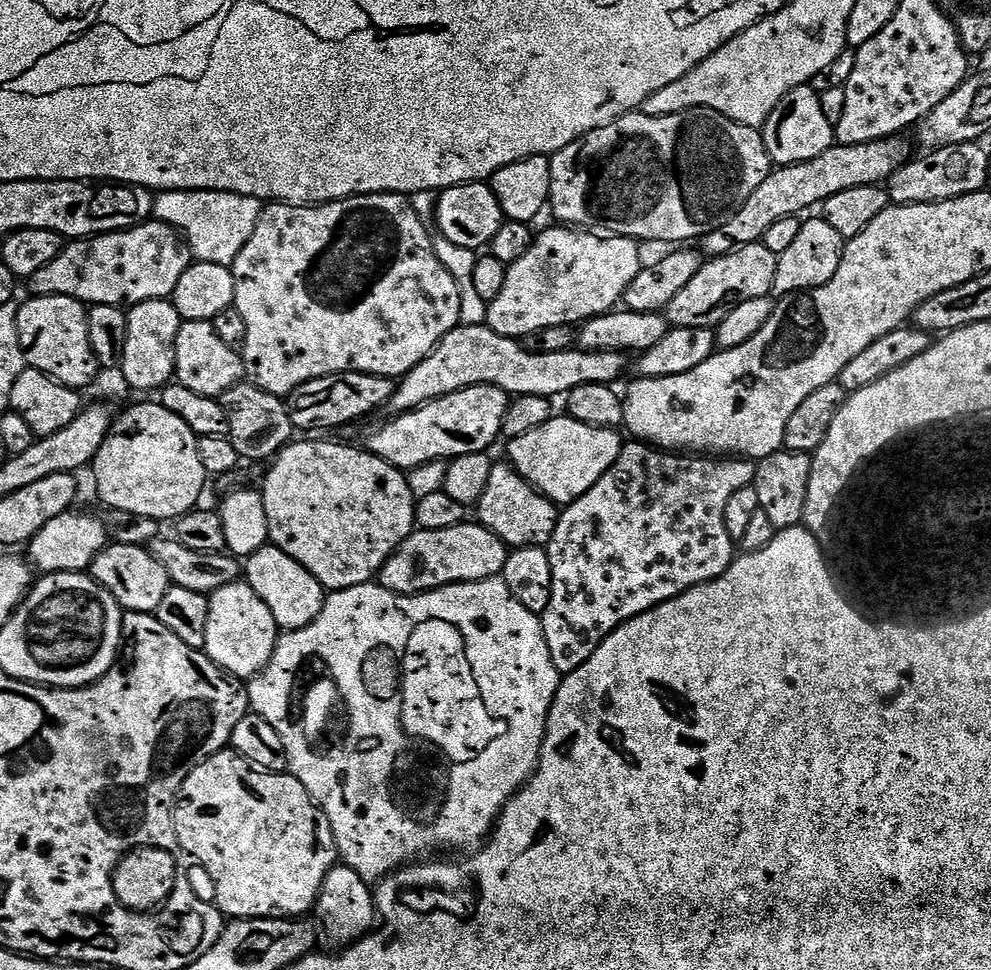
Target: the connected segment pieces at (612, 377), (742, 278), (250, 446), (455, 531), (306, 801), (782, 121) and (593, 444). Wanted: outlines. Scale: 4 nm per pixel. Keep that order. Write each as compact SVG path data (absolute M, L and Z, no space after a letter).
M487 324L463 325L454 329L414 370L410 370L395 385L392 398L386 408L389 413L415 412L431 400L449 396L459 388L479 384L498 386L509 397L546 396L563 397L574 386L587 384L615 385L624 372L625 353L585 352L530 352L519 339L498 334Z
M763 242L758 244L741 244L733 247L725 256L713 256L678 290L674 302L666 309L668 323L673 328L710 328L716 325L742 302L750 302L750 298L762 298L769 295L774 286L776 273L776 257L766 250Z
M241 382L224 392L220 401L228 416L227 436L234 443L234 448L238 450L241 459L247 461L271 459L293 439L294 429L287 405L281 397L271 395L250 382Z
M479 522L450 526L450 530L414 530L380 569L378 582L383 588L402 596L432 592L447 584L465 584L485 580L503 573L509 547L498 534L483 528Z
M225 750L206 758L182 782L182 786L176 795L176 803L172 805L172 821L174 822L174 834L180 843L179 851L185 852L188 856L193 856L198 863L204 867L206 875L212 879L212 888L216 891L214 903L225 917L237 920L290 920L293 918L304 918L309 915L316 907L316 901L320 898L322 882L326 882L326 874L330 874L332 868L337 867L338 853L334 834L326 814L320 809L319 804L313 800L311 794L298 782L298 778L289 774L287 771L282 772L265 772L240 755L235 750Z
M811 86L795 88L790 90L790 94L786 94L786 98L782 98L782 102L778 102L778 106L774 106L762 129L766 150L773 165L810 162L810 158L818 158L818 154L826 154L826 150L832 148L836 129L826 120L820 95L821 93L813 90Z
M567 414L553 415L538 430L529 430L522 438L508 440L507 463L524 480L550 498L557 506L573 504L590 486L614 466L622 447L621 433L615 428L599 428L596 424L578 422Z

